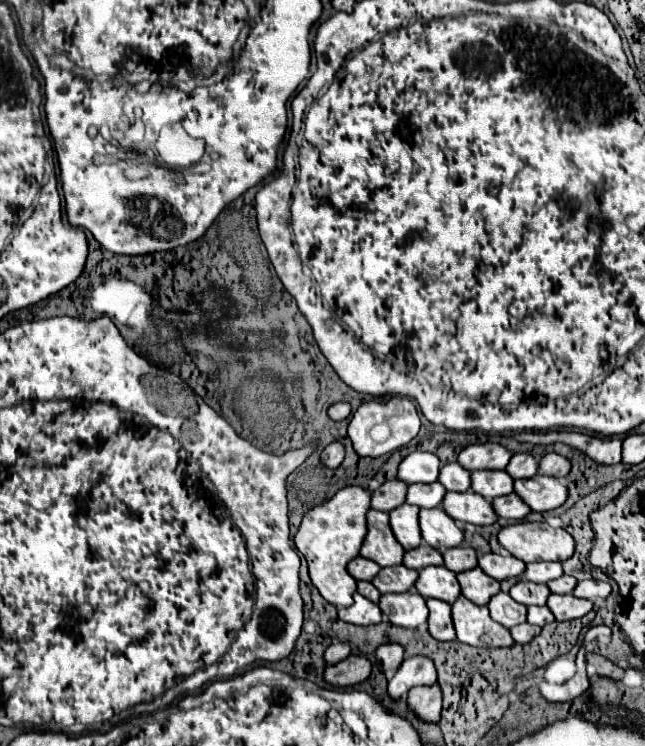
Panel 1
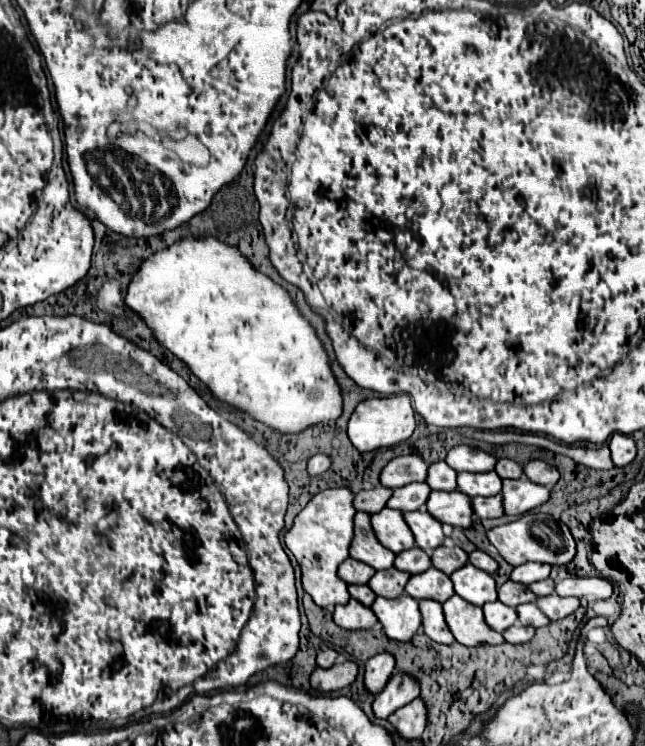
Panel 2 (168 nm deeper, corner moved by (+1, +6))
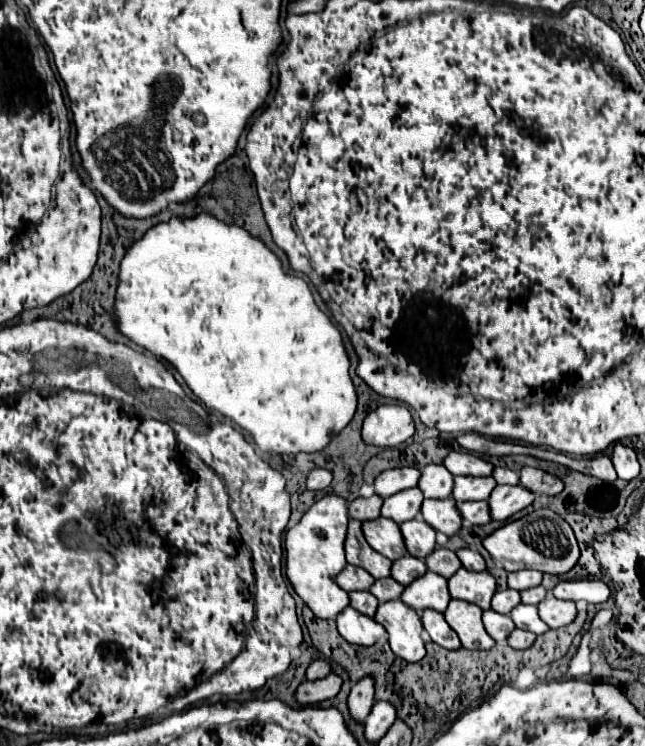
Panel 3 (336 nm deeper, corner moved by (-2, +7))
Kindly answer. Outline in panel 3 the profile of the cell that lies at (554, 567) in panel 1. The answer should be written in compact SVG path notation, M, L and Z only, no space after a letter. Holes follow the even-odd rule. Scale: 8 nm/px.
M529 569L529 571L515 571L515 573L509 573L507 577L507 585L515 591L525 591L529 587L535 587L535 585L541 585L541 579L543 575Z

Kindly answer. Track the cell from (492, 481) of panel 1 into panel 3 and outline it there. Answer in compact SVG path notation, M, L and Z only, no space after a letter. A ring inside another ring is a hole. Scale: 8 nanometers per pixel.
M455 477L453 499L463 501L481 501L487 499L497 483L493 477Z

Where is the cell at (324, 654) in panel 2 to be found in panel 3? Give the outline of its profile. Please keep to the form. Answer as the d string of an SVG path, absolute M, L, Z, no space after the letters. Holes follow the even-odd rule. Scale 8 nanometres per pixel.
M315 659L309 669L307 669L307 679L313 681L313 679L321 679L325 677L327 673L331 673L331 663L325 661L325 659Z

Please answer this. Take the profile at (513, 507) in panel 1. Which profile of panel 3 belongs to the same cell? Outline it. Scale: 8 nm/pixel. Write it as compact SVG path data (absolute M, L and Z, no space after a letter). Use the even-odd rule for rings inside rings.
M469 501L469 503L459 503L459 511L463 519L471 521L473 525L485 525L491 521L489 513L489 503L487 501Z

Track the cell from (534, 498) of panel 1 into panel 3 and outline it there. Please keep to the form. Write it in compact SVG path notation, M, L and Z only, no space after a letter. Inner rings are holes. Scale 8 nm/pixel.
M497 485L489 497L491 517L497 521L507 521L511 515L531 505L535 497L535 493L529 493L529 489L521 489L521 485Z

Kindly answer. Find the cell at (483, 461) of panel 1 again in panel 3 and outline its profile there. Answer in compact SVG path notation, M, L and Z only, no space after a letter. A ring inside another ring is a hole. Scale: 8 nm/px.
M451 451L445 457L445 467L453 475L475 475L475 477L487 477L493 473L493 465L475 453L469 451Z

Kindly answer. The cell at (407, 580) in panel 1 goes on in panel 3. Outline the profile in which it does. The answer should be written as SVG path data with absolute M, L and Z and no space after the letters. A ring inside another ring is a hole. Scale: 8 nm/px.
M385 577L385 579L381 579L381 581L375 581L375 583L369 587L369 591L371 591L381 603L391 601L391 599L399 599L401 593L403 593L403 589L405 589L405 587L401 587L401 585L399 585L397 581L393 581L391 577Z

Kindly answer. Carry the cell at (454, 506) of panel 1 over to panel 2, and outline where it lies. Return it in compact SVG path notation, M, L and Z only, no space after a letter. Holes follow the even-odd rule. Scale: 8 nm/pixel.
M430 492L426 502L428 512L442 524L450 524L454 528L470 528L472 524L472 510L470 498L456 492Z

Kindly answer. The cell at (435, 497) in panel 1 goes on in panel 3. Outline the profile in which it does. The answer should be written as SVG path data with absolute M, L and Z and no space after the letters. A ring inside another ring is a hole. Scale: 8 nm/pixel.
M413 487L413 489L405 489L401 493L395 493L391 497L385 499L383 503L383 509L381 509L381 515L383 517L389 517L397 523L403 523L403 521L409 521L409 519L415 519L421 511L421 501L423 501L423 493Z

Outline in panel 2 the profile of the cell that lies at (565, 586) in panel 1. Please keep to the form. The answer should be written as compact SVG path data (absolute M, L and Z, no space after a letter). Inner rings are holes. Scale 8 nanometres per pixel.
M546 578L546 580L540 580L540 582L534 582L528 586L530 592L534 592L538 598L540 596L548 596L548 594L554 594L554 580L552 578Z

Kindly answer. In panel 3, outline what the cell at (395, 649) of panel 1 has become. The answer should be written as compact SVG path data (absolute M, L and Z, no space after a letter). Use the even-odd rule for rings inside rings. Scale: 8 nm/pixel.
M363 677L361 681L357 681L353 687L351 687L351 693L349 693L349 711L351 715L357 719L357 721L365 721L365 717L369 715L371 707L373 707L373 701L375 701L375 685L373 685L373 677Z

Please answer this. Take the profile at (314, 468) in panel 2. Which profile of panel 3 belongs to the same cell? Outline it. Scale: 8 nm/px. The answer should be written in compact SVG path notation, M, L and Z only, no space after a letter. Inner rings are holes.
M315 467L315 469L311 469L311 473L307 475L307 489L313 489L313 491L325 489L325 487L331 483L331 479L333 479L331 471L321 469L321 467Z

